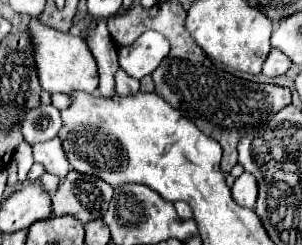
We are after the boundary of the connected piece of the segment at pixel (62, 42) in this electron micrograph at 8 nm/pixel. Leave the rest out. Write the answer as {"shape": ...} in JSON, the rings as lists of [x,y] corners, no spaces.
{"shape":[[[31,18],[29,34],[31,34],[31,44],[33,44],[33,58],[35,58],[39,84],[43,90],[65,92],[65,94],[71,94],[73,90],[93,94],[97,90],[97,82],[99,82],[97,64],[81,36],[71,36],[55,28],[49,28],[41,24],[37,18]]]}

